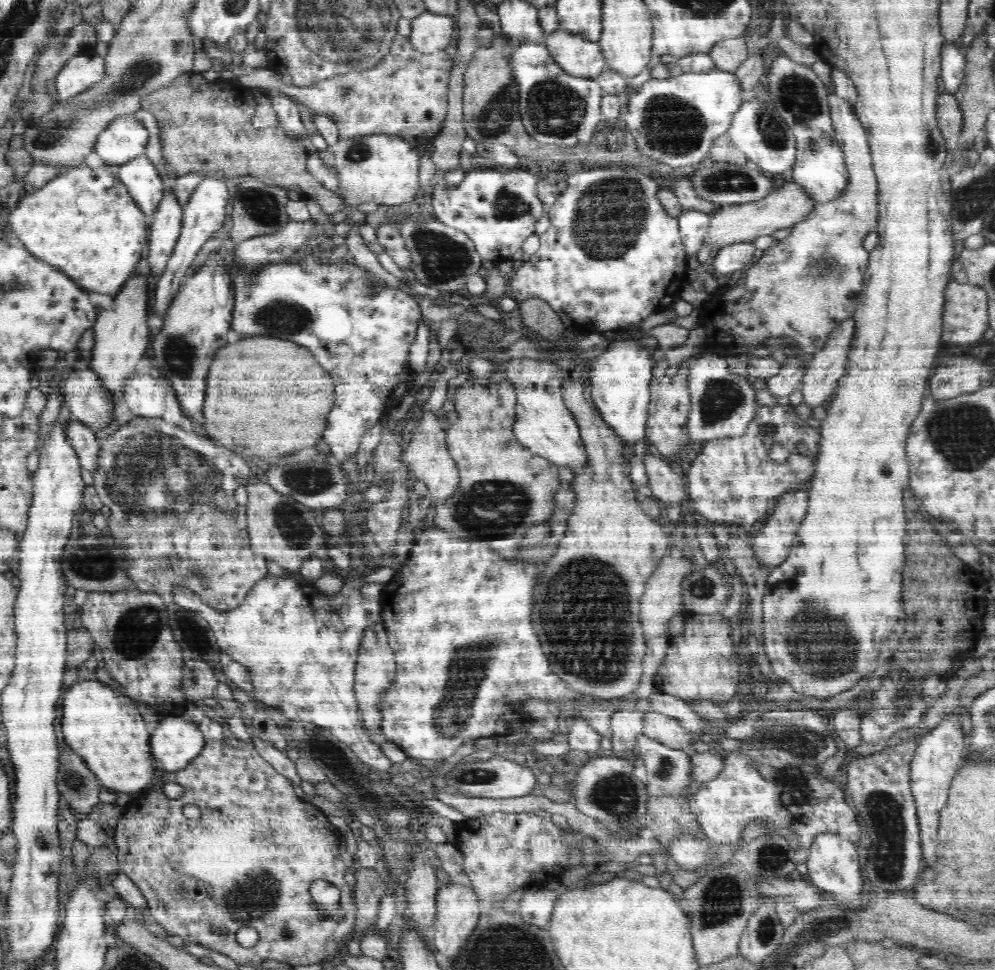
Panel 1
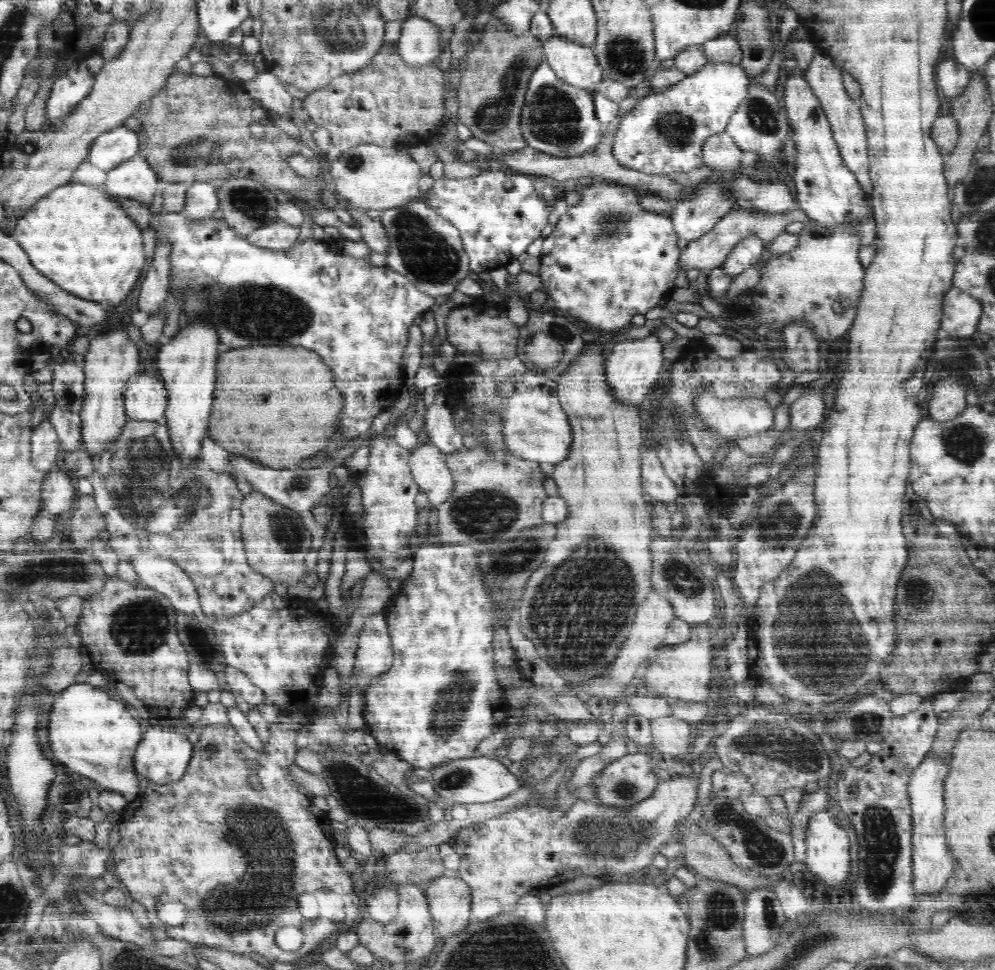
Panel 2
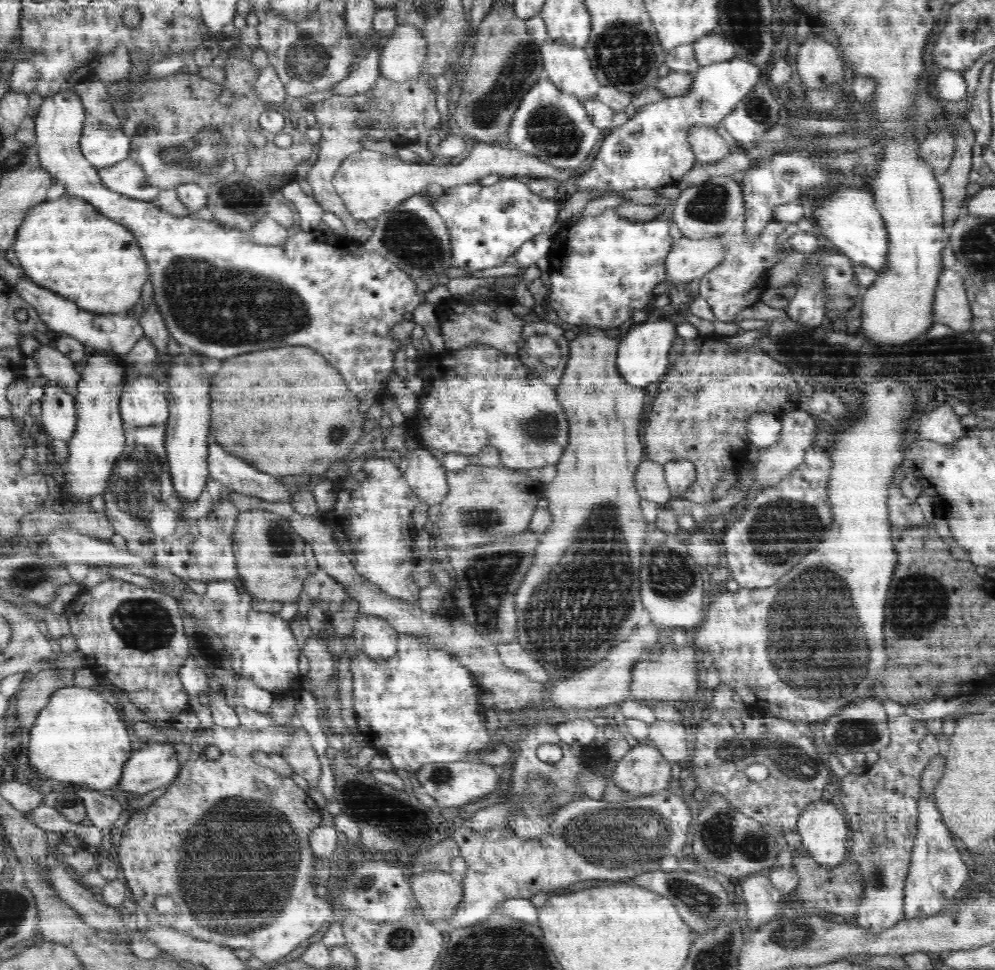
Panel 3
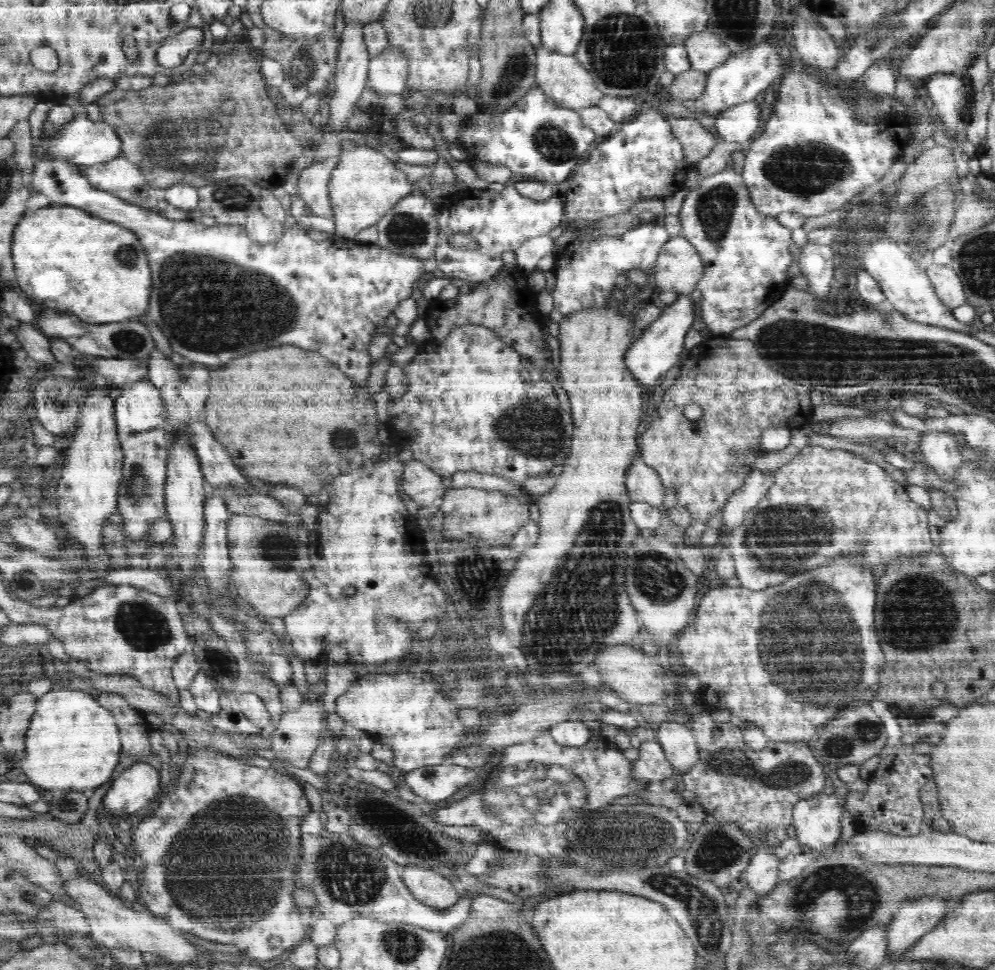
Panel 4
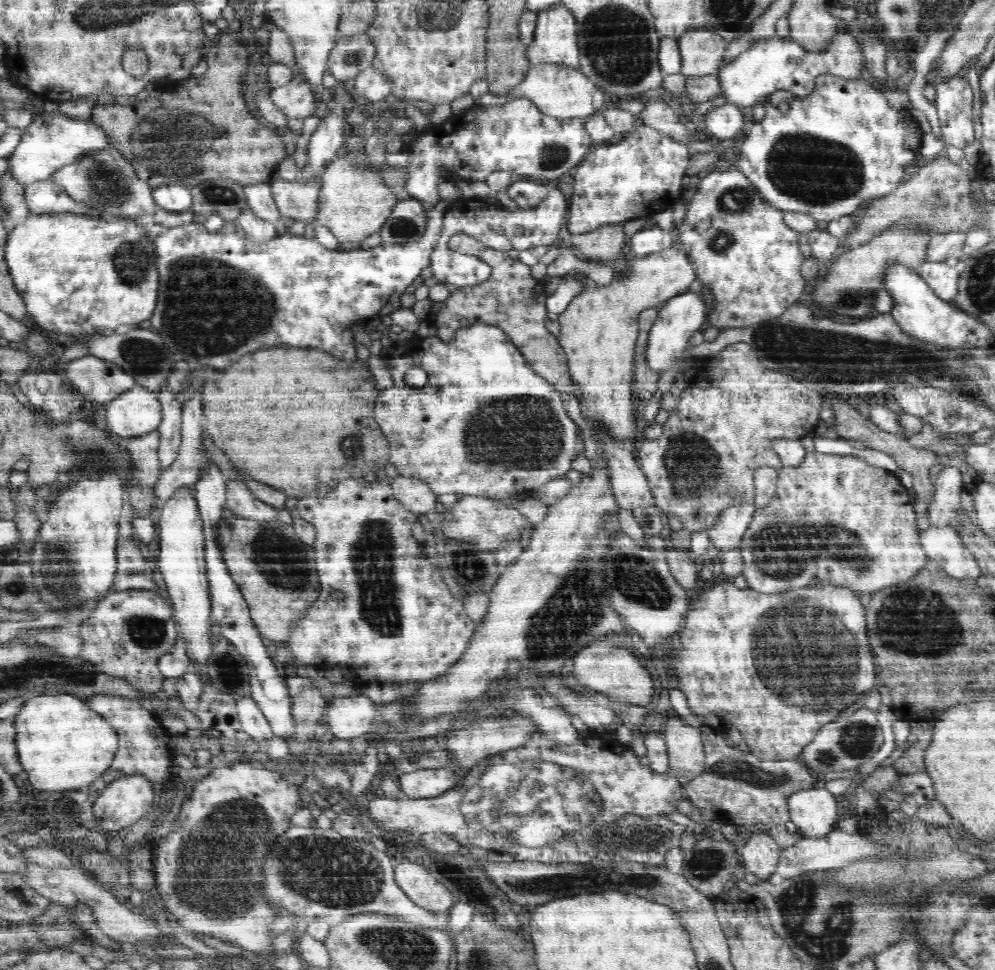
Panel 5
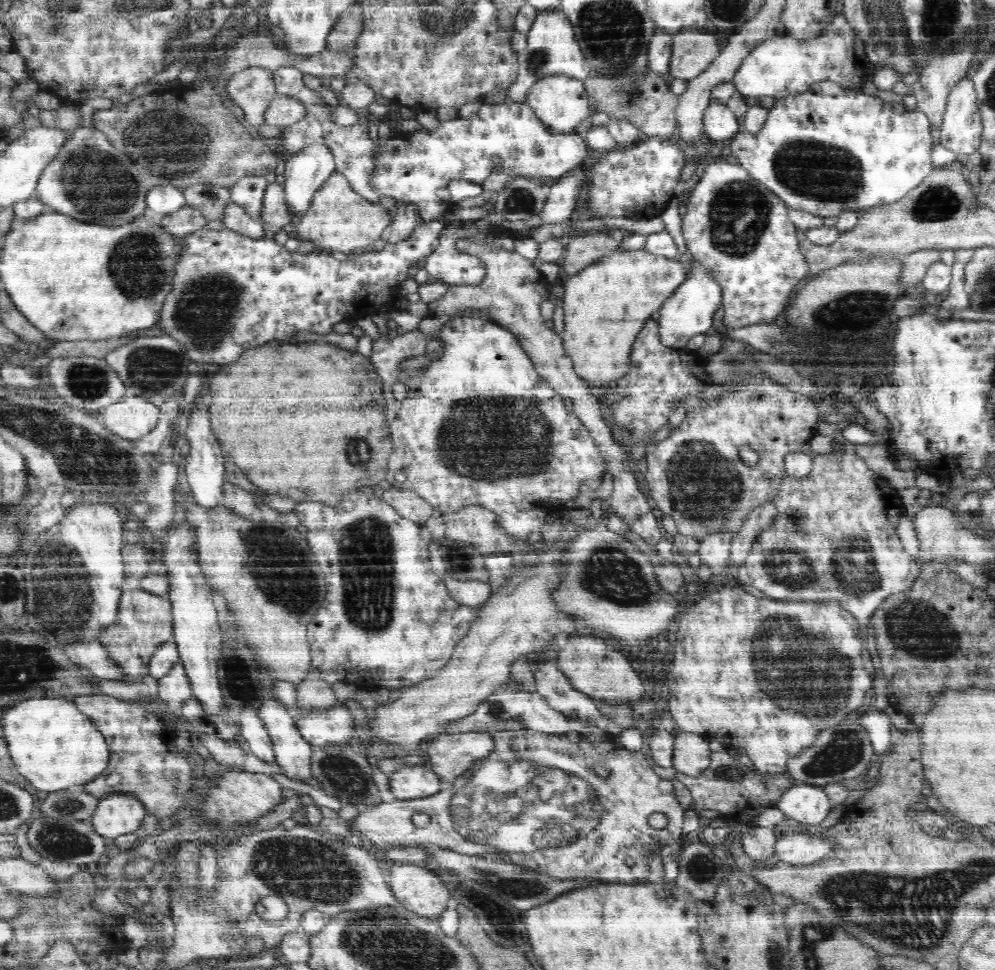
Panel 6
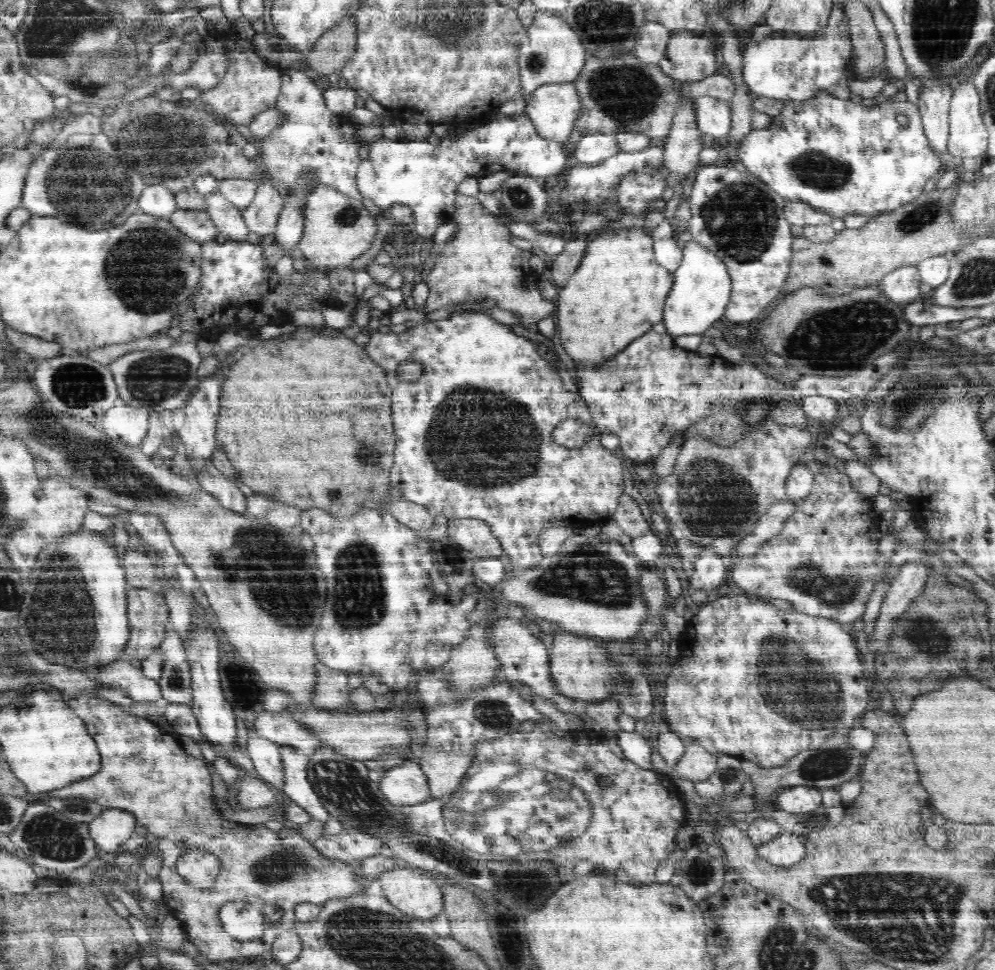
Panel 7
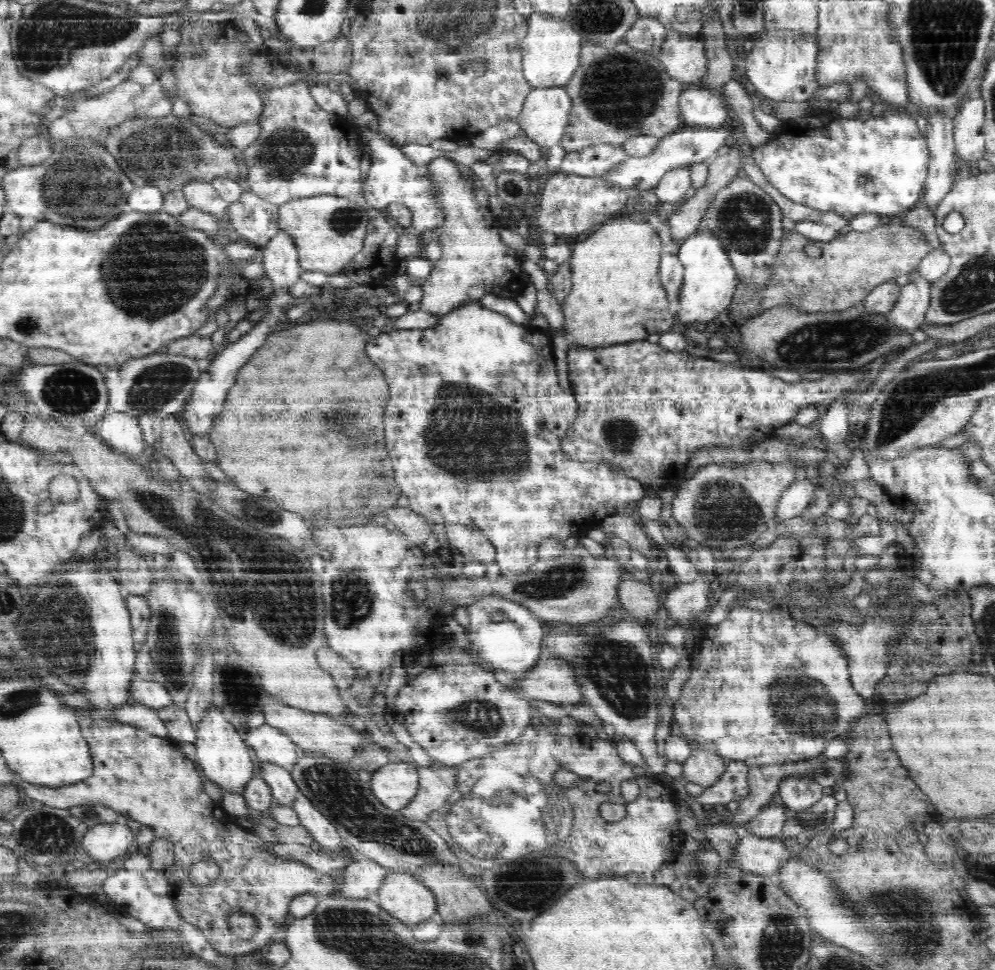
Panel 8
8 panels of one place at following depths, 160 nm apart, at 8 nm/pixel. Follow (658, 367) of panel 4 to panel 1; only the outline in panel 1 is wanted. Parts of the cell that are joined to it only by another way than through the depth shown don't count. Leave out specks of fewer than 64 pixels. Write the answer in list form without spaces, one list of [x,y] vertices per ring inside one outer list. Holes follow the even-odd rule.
[[[628,340],[628,342],[620,342],[620,344],[610,344],[608,348],[600,355],[593,359],[592,367],[586,371],[586,379],[588,384],[589,400],[594,403],[594,407],[600,411],[600,415],[606,424],[614,429],[615,436],[618,436],[621,442],[621,452],[625,460],[632,460],[634,456],[635,442],[646,438],[645,424],[648,418],[648,407],[651,400],[650,380],[654,371],[651,364],[652,354],[646,351],[646,347],[636,340]]]

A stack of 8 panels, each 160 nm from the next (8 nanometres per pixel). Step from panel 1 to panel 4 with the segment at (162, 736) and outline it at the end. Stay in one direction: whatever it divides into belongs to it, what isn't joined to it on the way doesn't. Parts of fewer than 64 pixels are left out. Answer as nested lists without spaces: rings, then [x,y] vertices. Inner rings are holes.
[[[138,762],[116,777],[103,796],[102,809],[112,816],[129,816],[148,808],[160,786],[158,763]]]

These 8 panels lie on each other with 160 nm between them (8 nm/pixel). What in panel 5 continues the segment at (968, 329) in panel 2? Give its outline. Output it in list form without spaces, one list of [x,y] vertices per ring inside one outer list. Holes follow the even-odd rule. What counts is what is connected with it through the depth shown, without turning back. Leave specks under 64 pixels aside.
[[[924,261],[917,269],[922,280],[942,300],[953,302],[959,290],[959,267],[951,267],[945,261]]]

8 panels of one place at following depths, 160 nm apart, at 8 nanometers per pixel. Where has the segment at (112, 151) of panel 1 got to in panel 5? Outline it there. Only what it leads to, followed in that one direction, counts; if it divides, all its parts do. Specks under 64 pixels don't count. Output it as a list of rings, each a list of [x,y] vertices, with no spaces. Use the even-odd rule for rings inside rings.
[[[44,110],[34,115],[34,122],[23,130],[18,146],[8,157],[10,176],[26,188],[32,182],[48,179],[55,170],[62,166],[78,162],[80,156],[86,156],[90,154],[90,151],[102,150],[106,147],[110,146],[104,129],[93,124],[91,120],[74,120]]]

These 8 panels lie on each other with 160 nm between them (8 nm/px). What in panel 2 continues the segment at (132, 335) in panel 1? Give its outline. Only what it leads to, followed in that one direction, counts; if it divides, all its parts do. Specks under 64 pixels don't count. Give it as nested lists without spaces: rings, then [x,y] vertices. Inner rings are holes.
[[[108,328],[94,337],[89,344],[84,359],[85,397],[81,402],[81,449],[86,450],[96,460],[106,452],[108,444],[114,442],[126,424],[125,390],[132,376],[139,371],[140,354],[136,343],[130,339],[126,329]]]

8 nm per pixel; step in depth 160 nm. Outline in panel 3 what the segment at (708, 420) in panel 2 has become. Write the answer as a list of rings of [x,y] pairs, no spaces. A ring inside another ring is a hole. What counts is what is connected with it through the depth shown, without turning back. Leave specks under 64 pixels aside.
[[[760,412],[760,414],[752,414],[748,418],[746,428],[750,442],[761,450],[780,440],[782,423],[778,416]]]

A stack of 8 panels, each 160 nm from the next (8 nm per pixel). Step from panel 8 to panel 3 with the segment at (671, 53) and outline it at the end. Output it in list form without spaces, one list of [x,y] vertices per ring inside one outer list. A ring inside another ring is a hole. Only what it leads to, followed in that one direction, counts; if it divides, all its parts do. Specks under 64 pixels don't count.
[[[717,31],[699,38],[692,45],[699,66],[708,66],[735,57],[734,45],[722,38]]]

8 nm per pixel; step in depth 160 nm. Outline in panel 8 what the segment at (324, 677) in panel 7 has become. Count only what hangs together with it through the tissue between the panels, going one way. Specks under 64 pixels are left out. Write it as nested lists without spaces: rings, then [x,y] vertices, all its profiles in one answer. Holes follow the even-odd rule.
[[[328,645],[318,650],[316,658],[318,658],[318,664],[322,669],[332,675],[332,679],[334,679],[338,690],[344,692],[346,695],[349,686],[357,677],[357,668],[354,668],[342,655],[331,650]]]

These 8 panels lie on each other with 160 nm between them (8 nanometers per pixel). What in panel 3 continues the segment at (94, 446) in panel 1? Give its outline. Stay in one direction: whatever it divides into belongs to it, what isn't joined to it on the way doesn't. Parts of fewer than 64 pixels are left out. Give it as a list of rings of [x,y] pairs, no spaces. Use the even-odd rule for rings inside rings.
[[[50,381],[44,387],[41,415],[36,419],[36,425],[54,439],[69,441],[77,425],[75,395]]]

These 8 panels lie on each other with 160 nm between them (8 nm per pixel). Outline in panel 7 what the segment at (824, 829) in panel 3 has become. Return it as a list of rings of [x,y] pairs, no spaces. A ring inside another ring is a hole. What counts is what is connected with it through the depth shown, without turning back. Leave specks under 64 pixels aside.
[[[793,786],[781,789],[774,797],[778,808],[792,814],[809,813],[822,805],[821,789]]]

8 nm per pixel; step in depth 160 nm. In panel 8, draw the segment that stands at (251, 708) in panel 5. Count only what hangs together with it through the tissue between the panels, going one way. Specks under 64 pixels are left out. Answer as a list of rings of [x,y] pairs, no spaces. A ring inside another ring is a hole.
[[[260,762],[262,778],[270,787],[273,800],[280,806],[294,806],[299,788],[293,781],[289,768],[276,766],[271,762]]]

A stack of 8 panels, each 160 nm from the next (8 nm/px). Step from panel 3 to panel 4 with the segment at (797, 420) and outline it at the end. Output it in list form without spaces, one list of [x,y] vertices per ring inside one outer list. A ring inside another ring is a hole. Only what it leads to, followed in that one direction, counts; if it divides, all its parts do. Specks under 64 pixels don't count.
[[[753,469],[746,477],[744,484],[733,492],[727,500],[722,511],[722,533],[729,532],[732,528],[742,527],[742,522],[750,508],[756,506],[768,489],[773,485],[774,474],[766,474],[758,469]]]

